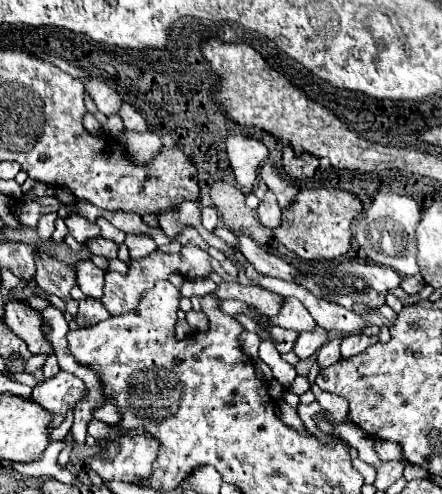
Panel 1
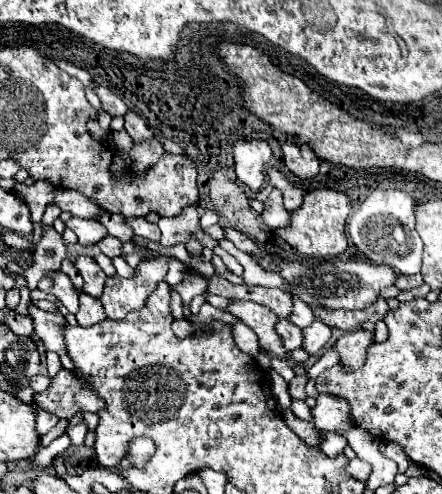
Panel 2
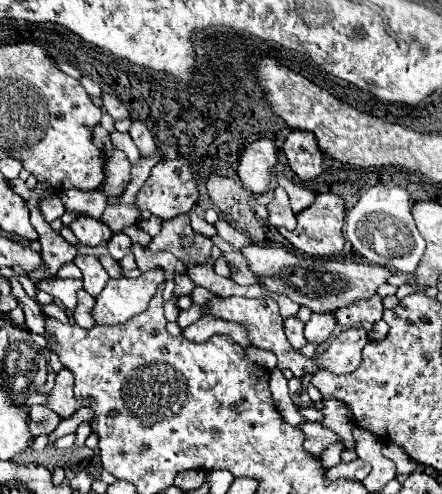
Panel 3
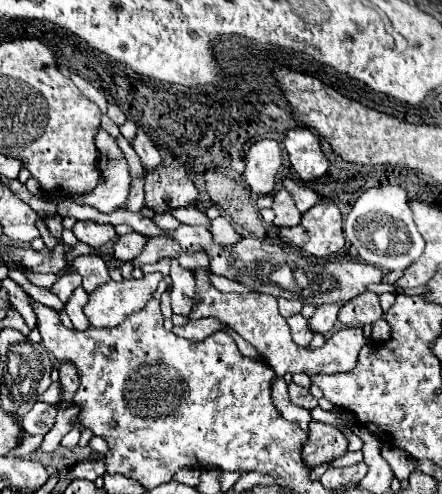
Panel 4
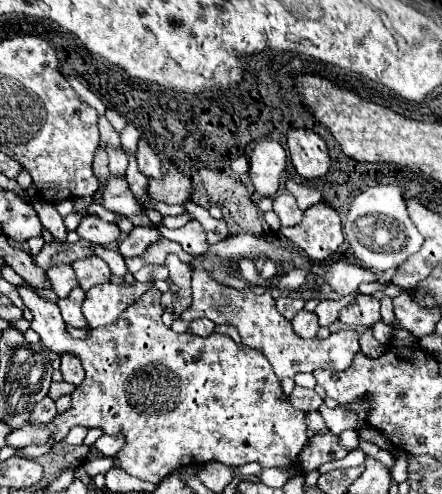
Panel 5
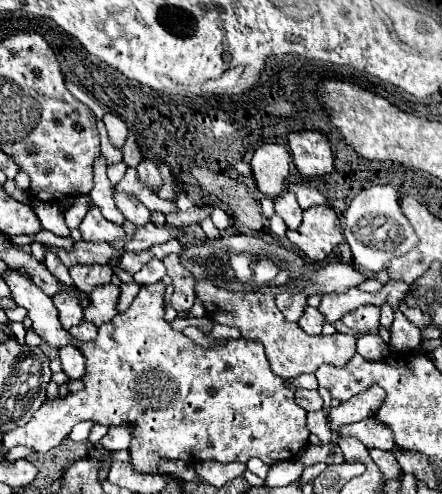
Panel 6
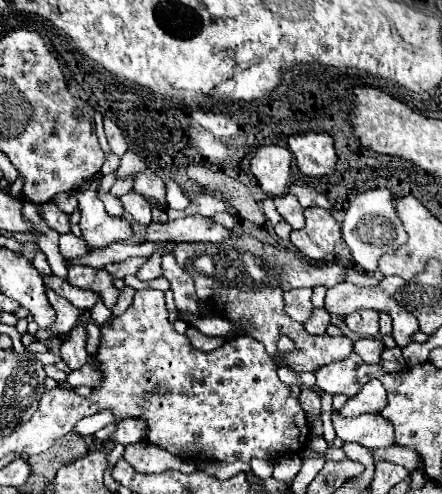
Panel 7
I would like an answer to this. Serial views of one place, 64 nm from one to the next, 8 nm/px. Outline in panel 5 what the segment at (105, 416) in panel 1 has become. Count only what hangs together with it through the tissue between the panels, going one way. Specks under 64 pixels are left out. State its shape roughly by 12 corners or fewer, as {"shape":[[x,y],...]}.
{"shape":[[60,356],[64,380],[78,386],[84,368],[74,356]]}

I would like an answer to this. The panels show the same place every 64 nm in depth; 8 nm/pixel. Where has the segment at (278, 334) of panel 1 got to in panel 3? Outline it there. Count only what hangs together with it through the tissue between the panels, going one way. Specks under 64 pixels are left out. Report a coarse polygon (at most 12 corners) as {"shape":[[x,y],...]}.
{"shape":[[300,318],[284,320],[286,336],[296,350],[306,344],[304,322]]}

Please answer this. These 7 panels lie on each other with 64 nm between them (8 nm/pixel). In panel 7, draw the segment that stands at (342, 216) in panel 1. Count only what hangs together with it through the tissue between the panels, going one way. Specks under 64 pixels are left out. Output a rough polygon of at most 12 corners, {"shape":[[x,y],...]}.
{"shape":[[306,208],[290,242],[310,260],[334,254],[342,240],[330,210]]}

